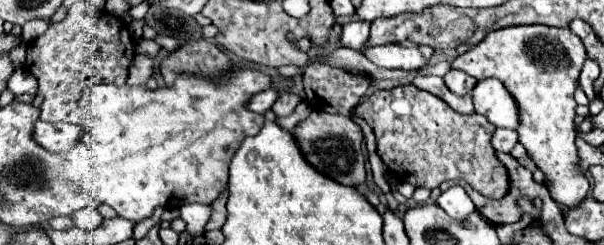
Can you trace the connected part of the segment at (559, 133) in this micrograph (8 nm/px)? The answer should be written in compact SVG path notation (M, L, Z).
M522 25L506 27L488 33L476 47L458 55L452 67L466 71L468 75L496 77L520 103L520 143L528 149L532 161L546 173L550 181L550 195L562 207L574 207L584 193L588 193L588 179L578 171L576 161L576 101L574 91L586 59L584 45L570 29L546 27L546 25Z

